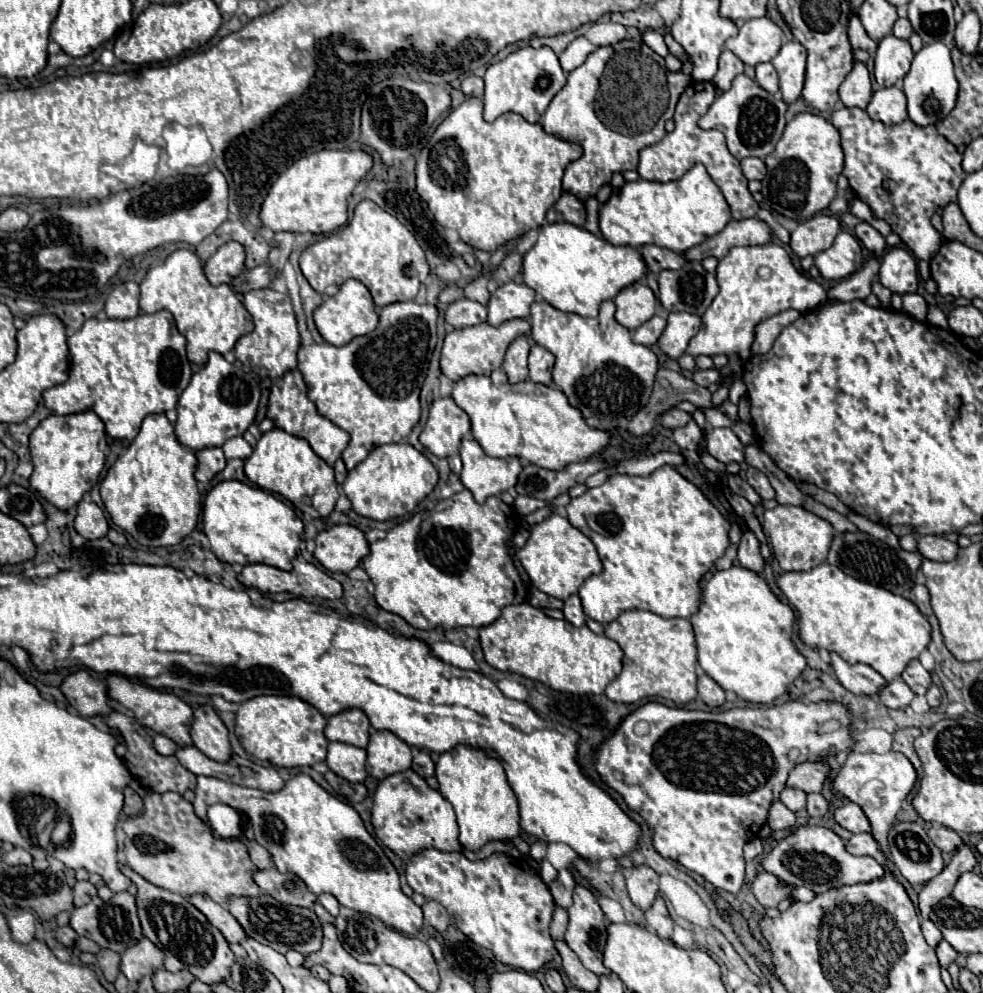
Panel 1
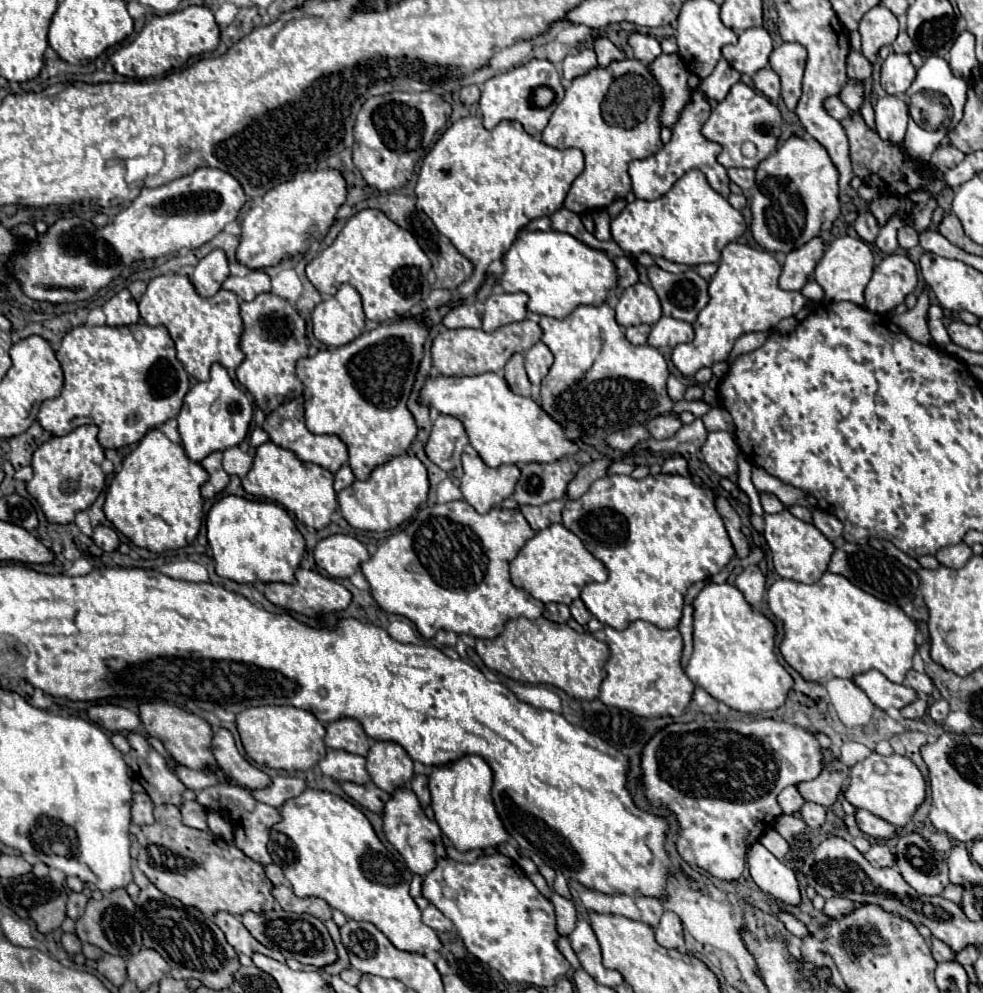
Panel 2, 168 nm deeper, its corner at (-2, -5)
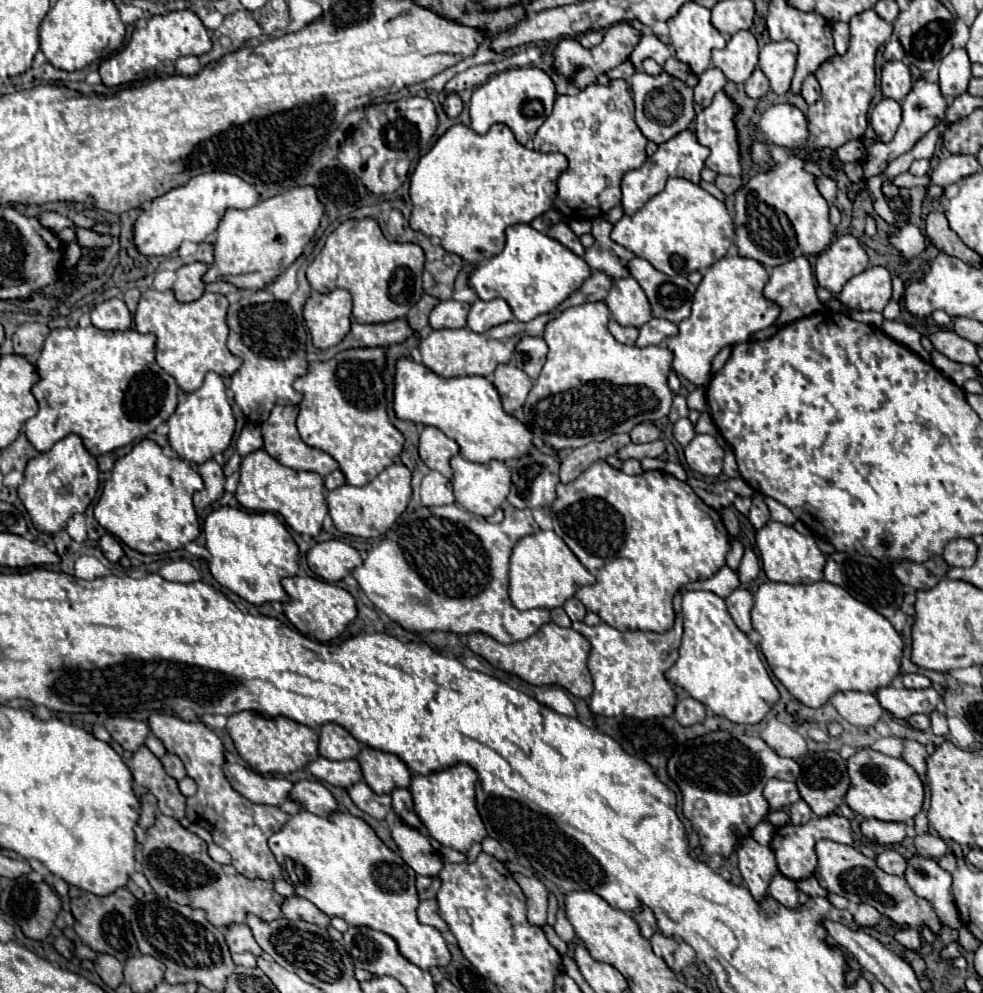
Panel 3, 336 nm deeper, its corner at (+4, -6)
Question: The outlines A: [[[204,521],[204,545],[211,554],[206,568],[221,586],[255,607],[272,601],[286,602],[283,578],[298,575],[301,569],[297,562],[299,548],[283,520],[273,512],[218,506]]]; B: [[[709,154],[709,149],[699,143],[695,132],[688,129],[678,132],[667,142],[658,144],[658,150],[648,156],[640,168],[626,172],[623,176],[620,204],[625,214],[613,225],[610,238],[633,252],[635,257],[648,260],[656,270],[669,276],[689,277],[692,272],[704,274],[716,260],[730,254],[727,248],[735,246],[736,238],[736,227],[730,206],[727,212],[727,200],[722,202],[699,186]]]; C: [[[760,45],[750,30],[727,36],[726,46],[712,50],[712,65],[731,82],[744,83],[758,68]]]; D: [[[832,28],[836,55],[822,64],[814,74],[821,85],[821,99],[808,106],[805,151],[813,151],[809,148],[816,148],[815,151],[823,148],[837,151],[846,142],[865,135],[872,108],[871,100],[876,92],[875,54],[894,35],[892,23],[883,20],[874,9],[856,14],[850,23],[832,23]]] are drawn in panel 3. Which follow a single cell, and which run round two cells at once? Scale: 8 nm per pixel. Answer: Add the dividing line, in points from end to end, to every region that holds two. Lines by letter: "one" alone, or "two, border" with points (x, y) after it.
A: one
B: two, border (698, 185), (684, 177), (671, 176), (660, 191), (633, 213), (625, 214)
C: one
D: two, border (850, 23), (848, 47), (844, 53), (836, 54)

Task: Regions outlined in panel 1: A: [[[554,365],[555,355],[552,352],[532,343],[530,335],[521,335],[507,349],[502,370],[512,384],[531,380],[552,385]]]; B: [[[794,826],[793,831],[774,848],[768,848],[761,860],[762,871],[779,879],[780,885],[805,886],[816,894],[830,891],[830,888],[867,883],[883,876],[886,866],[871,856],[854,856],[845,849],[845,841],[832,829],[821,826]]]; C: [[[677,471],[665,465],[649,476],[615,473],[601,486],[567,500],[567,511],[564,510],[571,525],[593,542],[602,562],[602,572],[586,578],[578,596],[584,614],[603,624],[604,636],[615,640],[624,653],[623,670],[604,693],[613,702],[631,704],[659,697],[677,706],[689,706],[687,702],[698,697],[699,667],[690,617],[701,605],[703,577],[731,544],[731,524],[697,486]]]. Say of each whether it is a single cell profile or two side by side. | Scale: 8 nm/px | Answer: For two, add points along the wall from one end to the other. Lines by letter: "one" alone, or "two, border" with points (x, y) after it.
A: two, border (532, 343), (527, 359), (527, 370), (530, 379)
B: one
C: two, border (689, 619), (684, 617), (664, 617), (648, 609), (633, 608), (623, 611), (605, 627)

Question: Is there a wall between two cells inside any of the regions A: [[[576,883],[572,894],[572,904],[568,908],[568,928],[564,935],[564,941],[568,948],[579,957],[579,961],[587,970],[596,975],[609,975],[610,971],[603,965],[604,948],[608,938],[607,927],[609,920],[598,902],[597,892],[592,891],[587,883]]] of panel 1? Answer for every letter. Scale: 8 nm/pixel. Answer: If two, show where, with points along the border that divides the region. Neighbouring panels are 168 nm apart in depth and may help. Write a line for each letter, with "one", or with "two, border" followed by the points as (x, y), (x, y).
A: one

